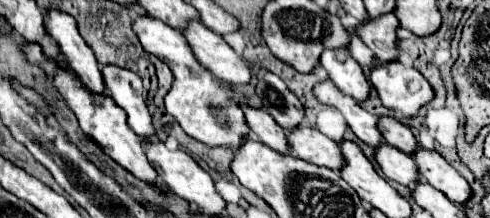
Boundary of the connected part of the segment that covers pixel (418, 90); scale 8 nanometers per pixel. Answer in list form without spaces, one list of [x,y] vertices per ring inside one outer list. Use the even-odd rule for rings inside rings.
[[[401,62],[379,64],[371,70],[371,84],[377,88],[385,108],[399,110],[405,118],[415,118],[419,108],[427,106],[435,92],[421,72]]]

